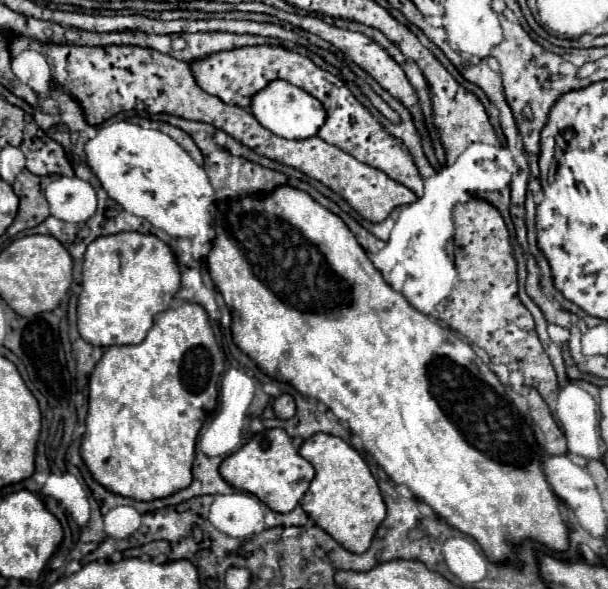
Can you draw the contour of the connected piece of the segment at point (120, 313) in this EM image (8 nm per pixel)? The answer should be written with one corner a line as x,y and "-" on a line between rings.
119,232
99,236
87,246
81,278
83,292
77,304
79,334
85,342
107,348
143,342
155,316
171,306
181,274
173,250
157,236

